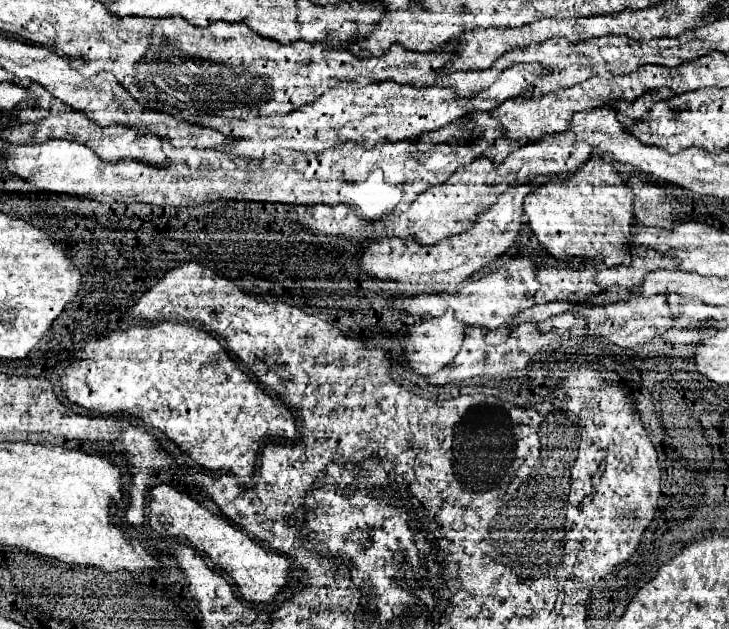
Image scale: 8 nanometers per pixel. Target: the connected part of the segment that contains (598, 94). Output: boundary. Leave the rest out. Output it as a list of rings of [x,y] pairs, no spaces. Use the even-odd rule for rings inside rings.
[[[591,76],[585,82],[579,82],[571,88],[561,88],[557,92],[547,92],[543,96],[529,98],[529,100],[517,98],[517,100],[503,102],[497,110],[491,110],[491,112],[493,112],[493,116],[497,116],[501,120],[501,126],[505,128],[505,136],[497,138],[495,146],[491,148],[491,152],[485,152],[485,156],[491,160],[497,160],[497,162],[503,162],[513,152],[513,150],[509,150],[511,144],[507,144],[507,142],[515,142],[513,146],[523,146],[529,140],[539,140],[543,134],[555,134],[555,132],[567,130],[567,124],[575,112],[593,110],[593,108],[607,104],[609,98],[605,98],[605,94],[609,94],[607,80],[601,76]]]

